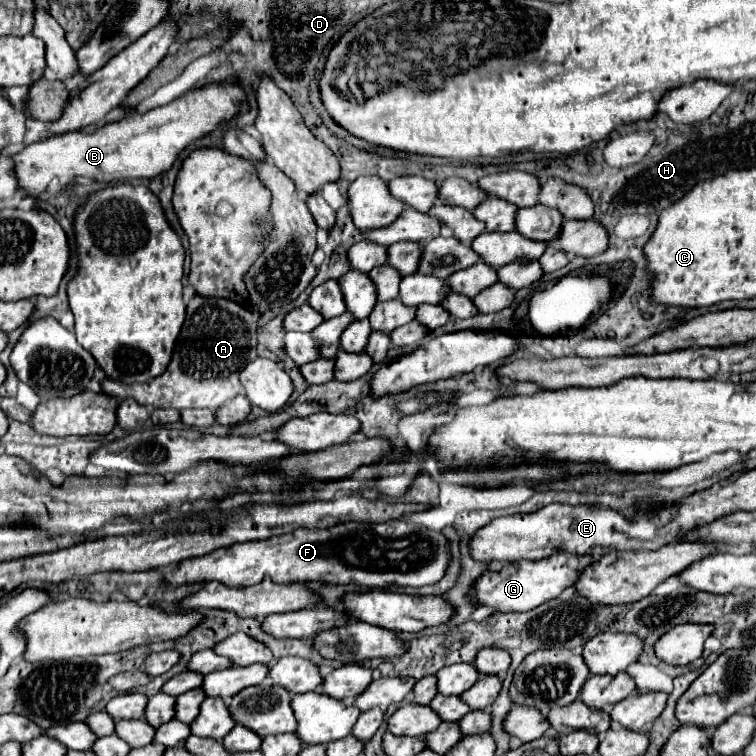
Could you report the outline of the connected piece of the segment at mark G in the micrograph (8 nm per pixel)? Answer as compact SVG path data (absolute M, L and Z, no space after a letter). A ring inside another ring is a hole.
M566 552L552 554L544 560L518 560L516 564L504 566L500 572L488 572L476 582L476 598L480 604L496 608L498 612L526 612L546 600L558 598L562 590L576 584L580 572L592 564L592 556L572 556Z

